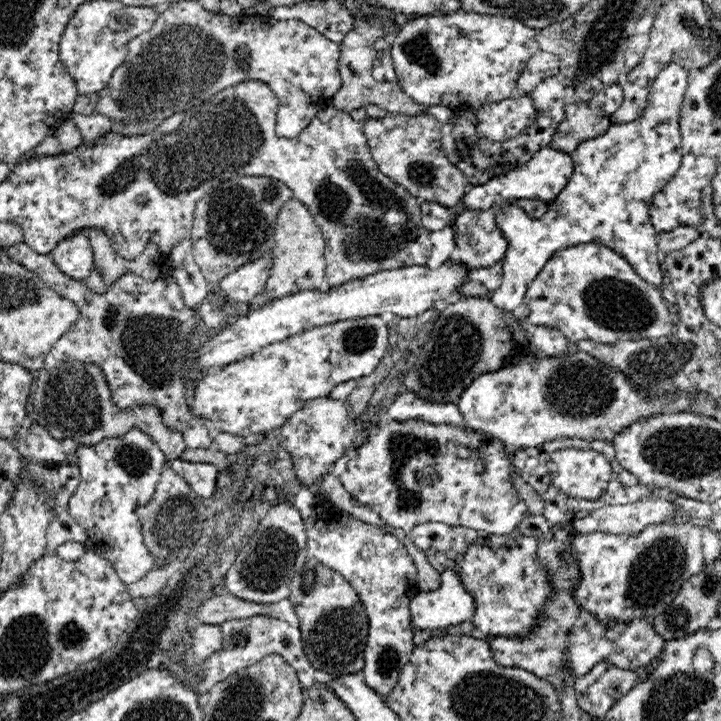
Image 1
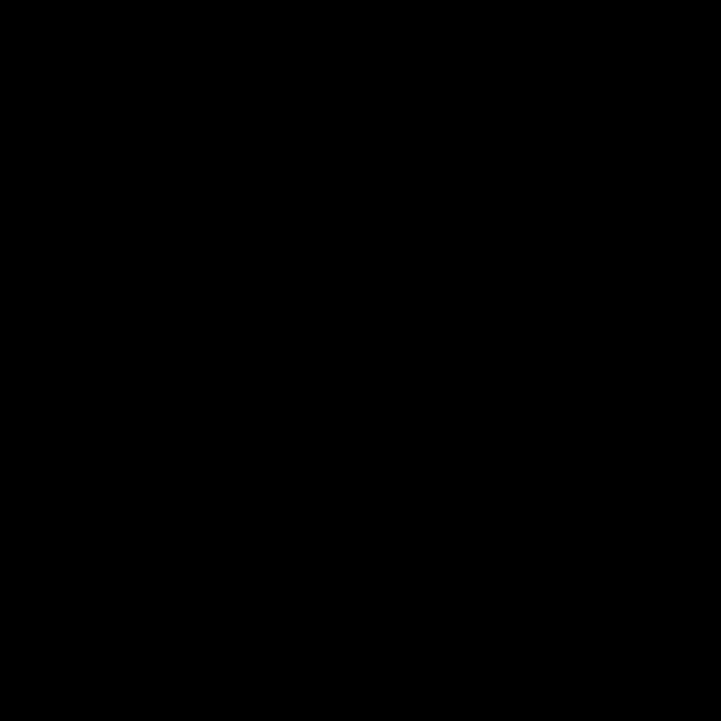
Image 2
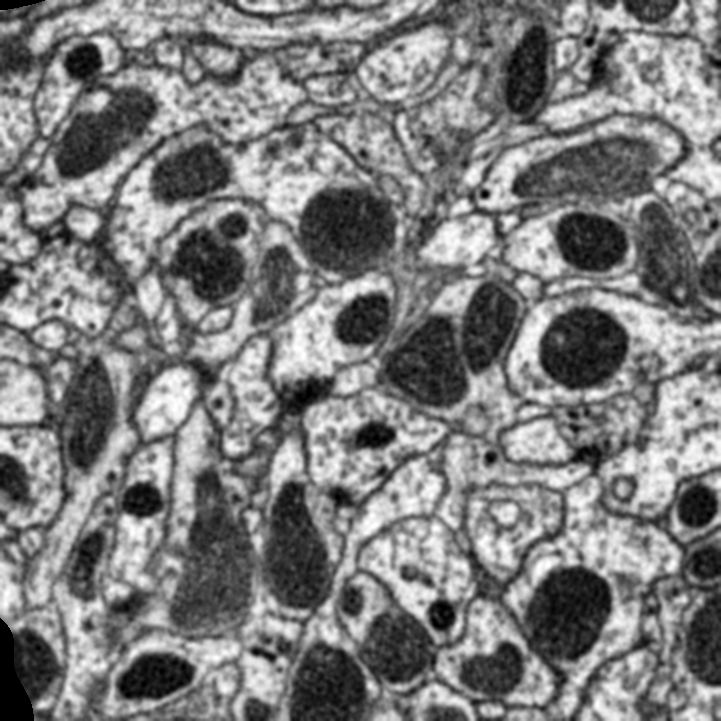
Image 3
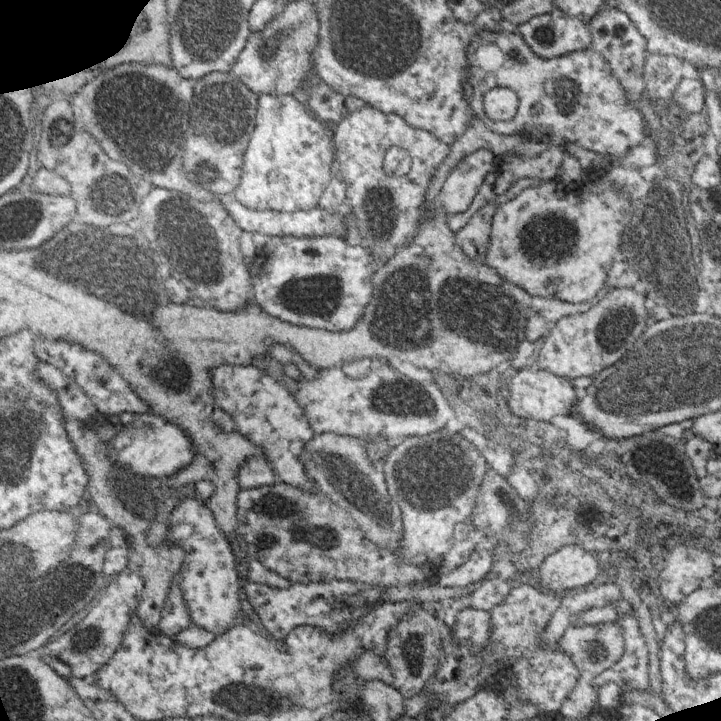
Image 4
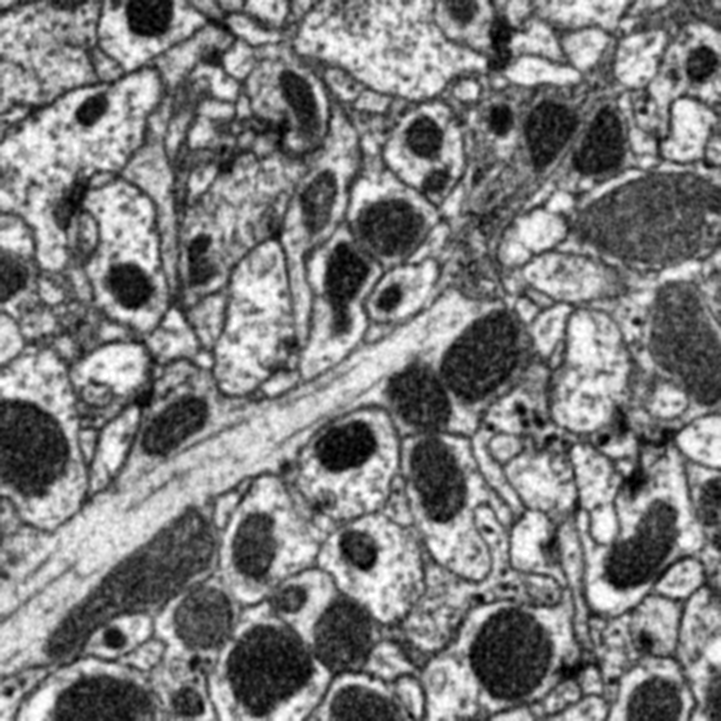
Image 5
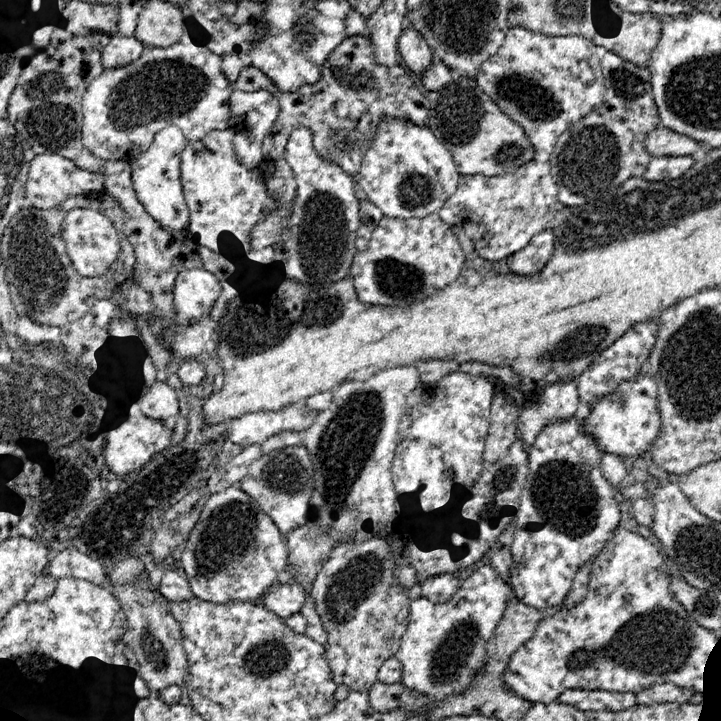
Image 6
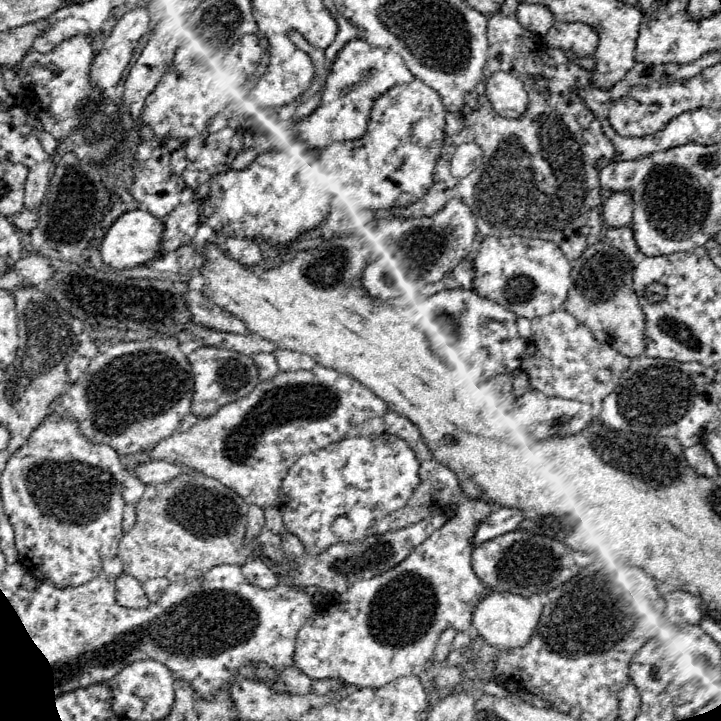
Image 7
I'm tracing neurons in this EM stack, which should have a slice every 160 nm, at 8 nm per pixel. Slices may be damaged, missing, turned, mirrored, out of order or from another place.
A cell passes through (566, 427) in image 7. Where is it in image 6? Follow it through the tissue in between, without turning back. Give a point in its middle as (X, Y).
(531, 259)

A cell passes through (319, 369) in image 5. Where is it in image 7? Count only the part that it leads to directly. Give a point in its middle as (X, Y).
(250, 444)

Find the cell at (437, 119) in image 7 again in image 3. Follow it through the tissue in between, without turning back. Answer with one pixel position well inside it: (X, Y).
(539, 441)

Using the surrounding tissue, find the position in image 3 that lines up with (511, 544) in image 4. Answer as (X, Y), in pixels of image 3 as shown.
(374, 123)

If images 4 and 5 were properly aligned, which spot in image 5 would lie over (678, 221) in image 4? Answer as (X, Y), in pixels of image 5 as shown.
(708, 351)

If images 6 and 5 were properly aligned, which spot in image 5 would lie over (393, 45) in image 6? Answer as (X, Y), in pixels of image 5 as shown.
(420, 672)

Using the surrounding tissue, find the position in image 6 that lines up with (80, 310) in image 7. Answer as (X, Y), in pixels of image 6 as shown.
(130, 536)

